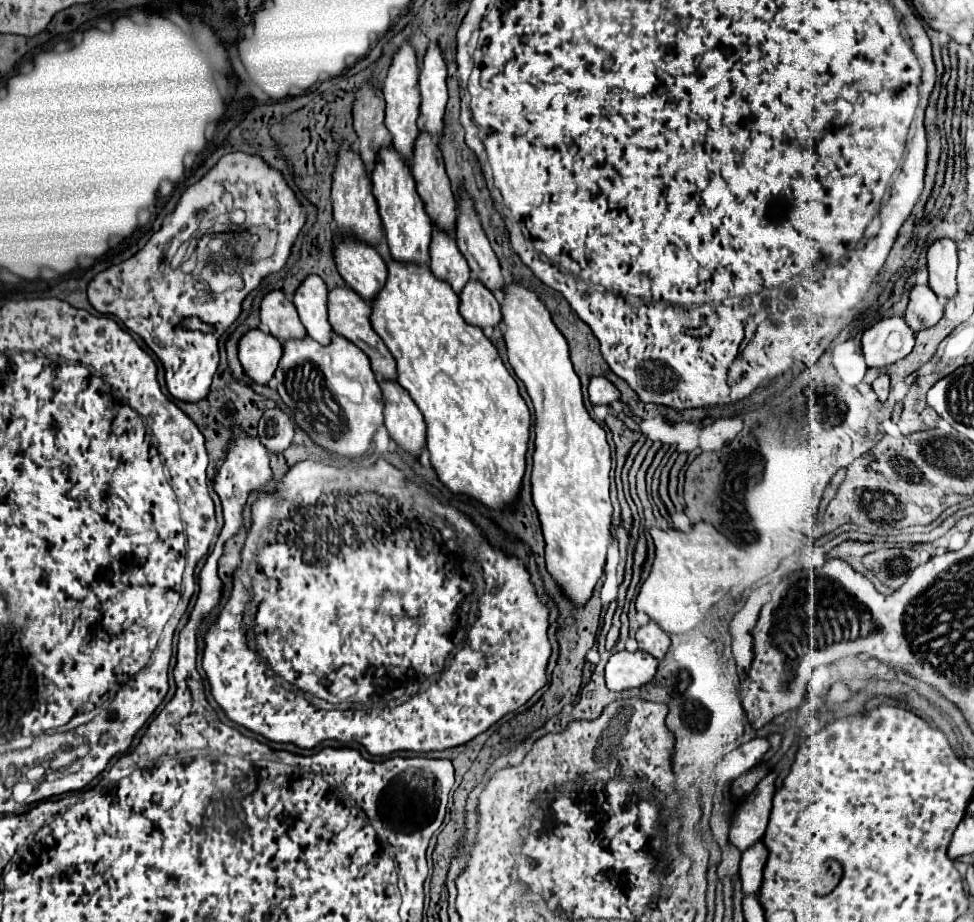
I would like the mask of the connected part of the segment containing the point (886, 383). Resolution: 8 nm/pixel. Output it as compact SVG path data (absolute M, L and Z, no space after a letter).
M879 376L879 378L873 382L873 390L875 390L875 394L879 396L879 400L885 402L890 392L890 377Z

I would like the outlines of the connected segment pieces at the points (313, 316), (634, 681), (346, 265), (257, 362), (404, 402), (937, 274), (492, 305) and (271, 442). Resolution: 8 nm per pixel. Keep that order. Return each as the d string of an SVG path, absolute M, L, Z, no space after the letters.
M309 276L303 280L299 290L295 292L293 304L297 306L299 318L307 330L307 334L327 346L333 338L333 330L329 324L329 306L327 306L329 288L319 276Z
M615 652L605 668L607 688L611 692L625 692L645 686L657 672L657 660L647 652Z
M337 242L335 262L343 280L365 300L373 298L387 284L387 262L371 246L361 246L361 242Z
M249 330L239 340L239 360L245 368L245 374L261 386L269 384L281 356L283 346L277 342L277 338L261 330Z
M379 380L385 400L385 426L391 440L413 458L419 458L427 444L427 426L411 396L397 382Z
M941 238L927 250L929 288L941 298L953 298L957 294L957 246L949 238Z
M469 280L459 298L461 298L461 306L459 306L461 316L471 326L495 328L501 322L501 318L503 318L501 316L501 304L477 280Z
M279 408L265 410L259 420L259 442L273 454L281 454L291 446L293 440L293 422Z

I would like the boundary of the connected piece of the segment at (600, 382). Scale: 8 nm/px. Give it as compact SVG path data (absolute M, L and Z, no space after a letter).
M605 376L591 378L591 384L589 384L589 400L591 400L591 404L611 404L611 402L615 402L619 398L621 398L621 392Z

